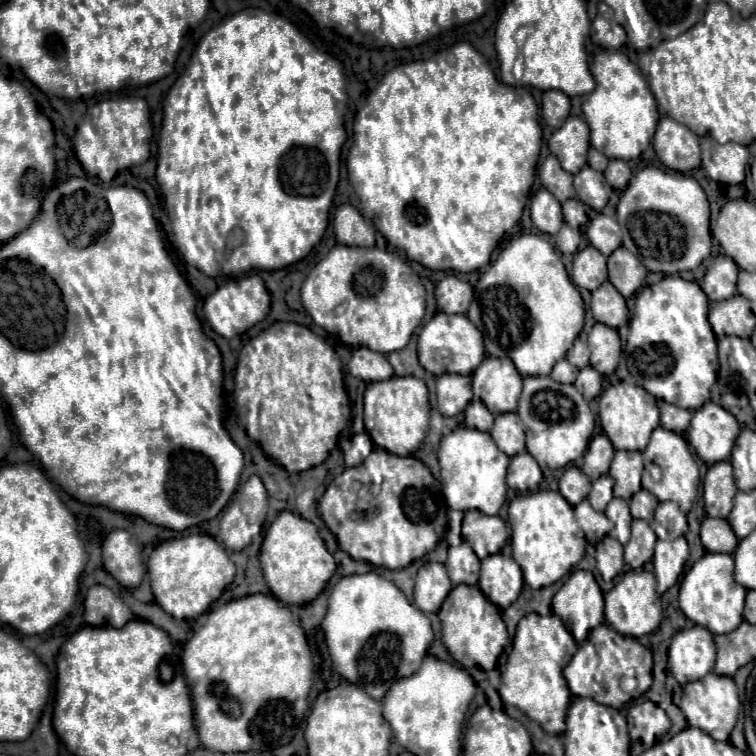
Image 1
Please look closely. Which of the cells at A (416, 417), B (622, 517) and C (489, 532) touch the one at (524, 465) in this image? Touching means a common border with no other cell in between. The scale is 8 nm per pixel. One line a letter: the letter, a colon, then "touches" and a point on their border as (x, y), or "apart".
A: apart
B: apart
C: apart

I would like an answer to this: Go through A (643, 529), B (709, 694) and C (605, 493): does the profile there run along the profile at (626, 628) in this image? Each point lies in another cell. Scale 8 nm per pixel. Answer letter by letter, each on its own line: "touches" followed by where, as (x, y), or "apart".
A: touches (643, 564)
B: apart
C: apart

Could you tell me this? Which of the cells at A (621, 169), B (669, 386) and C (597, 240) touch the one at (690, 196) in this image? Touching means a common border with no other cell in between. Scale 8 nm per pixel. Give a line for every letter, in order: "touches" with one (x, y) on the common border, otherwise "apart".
A: touches (629, 180)
B: touches (669, 274)
C: touches (619, 228)

